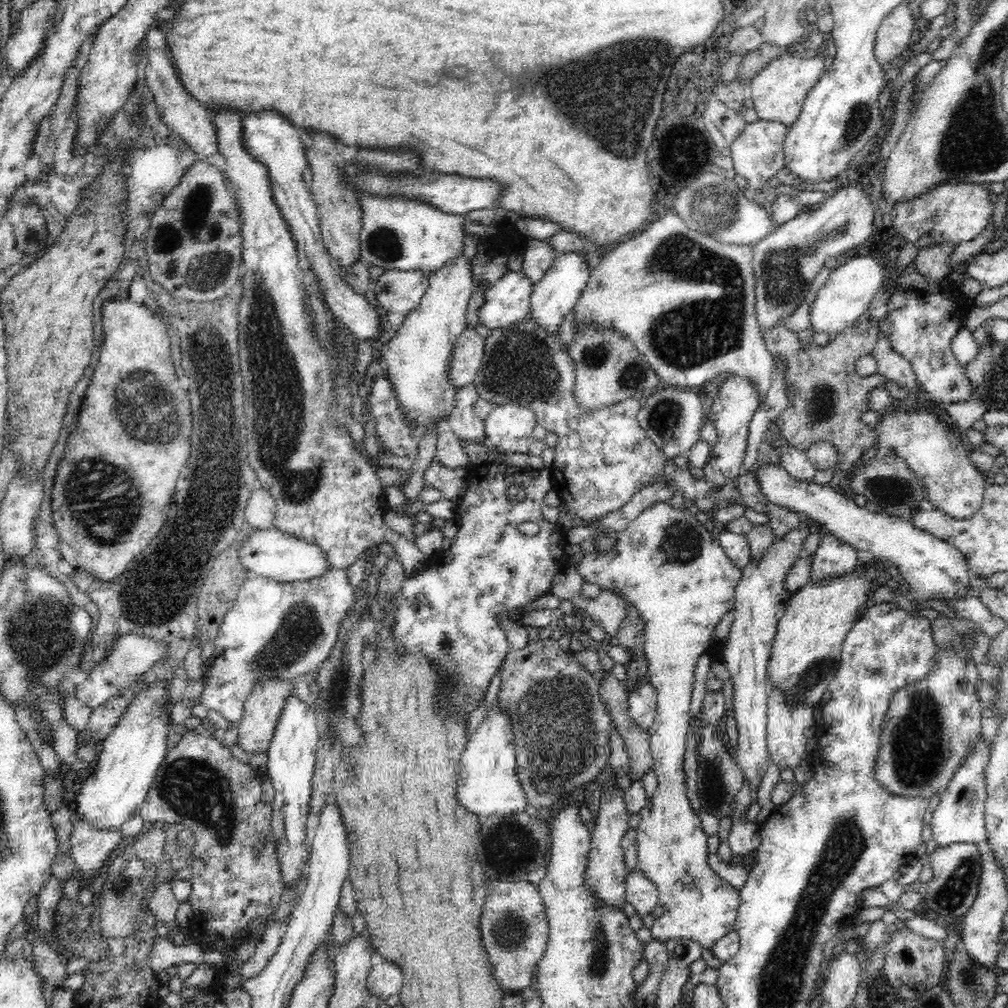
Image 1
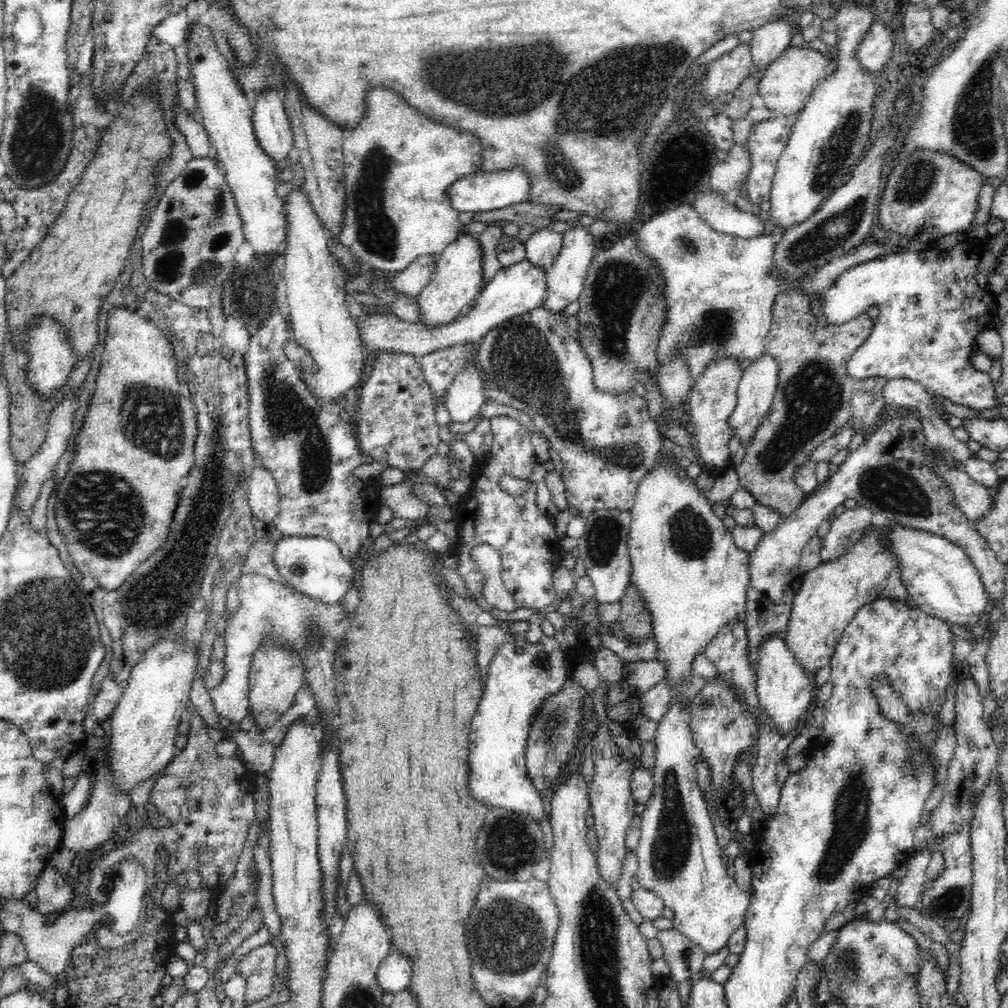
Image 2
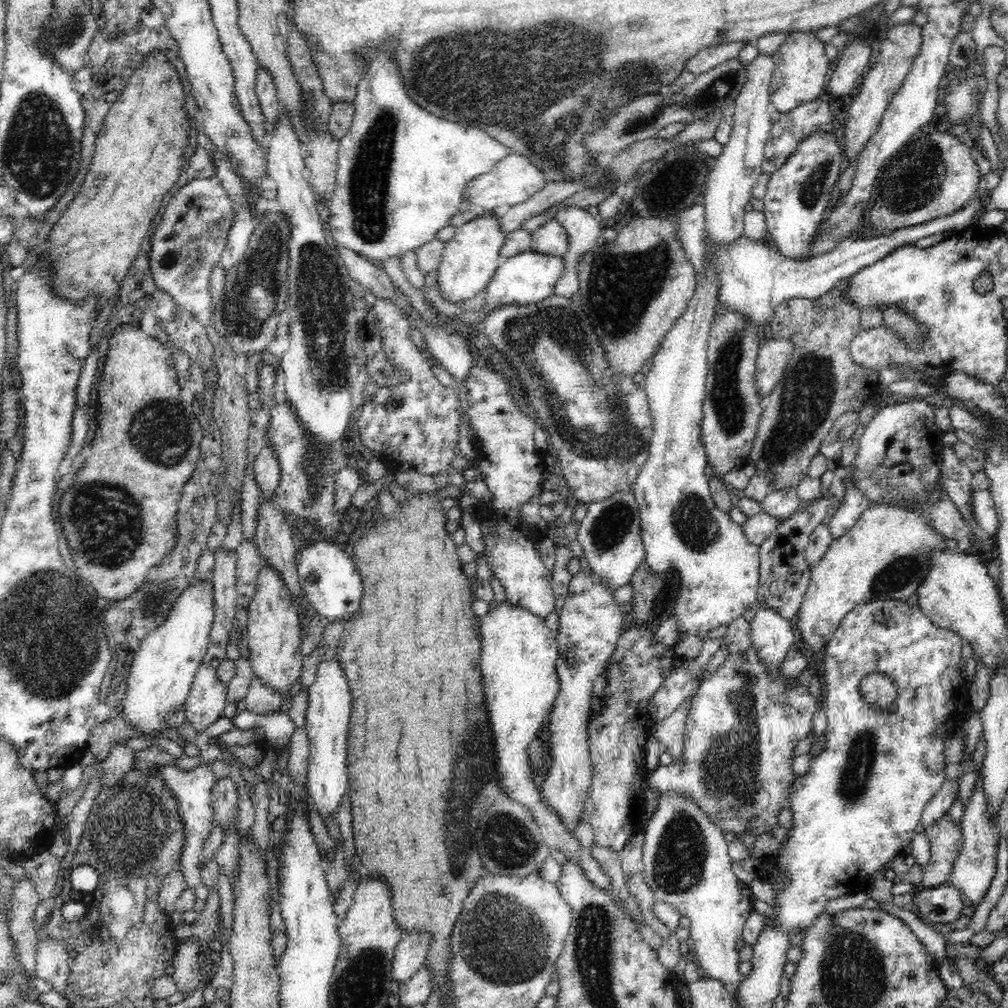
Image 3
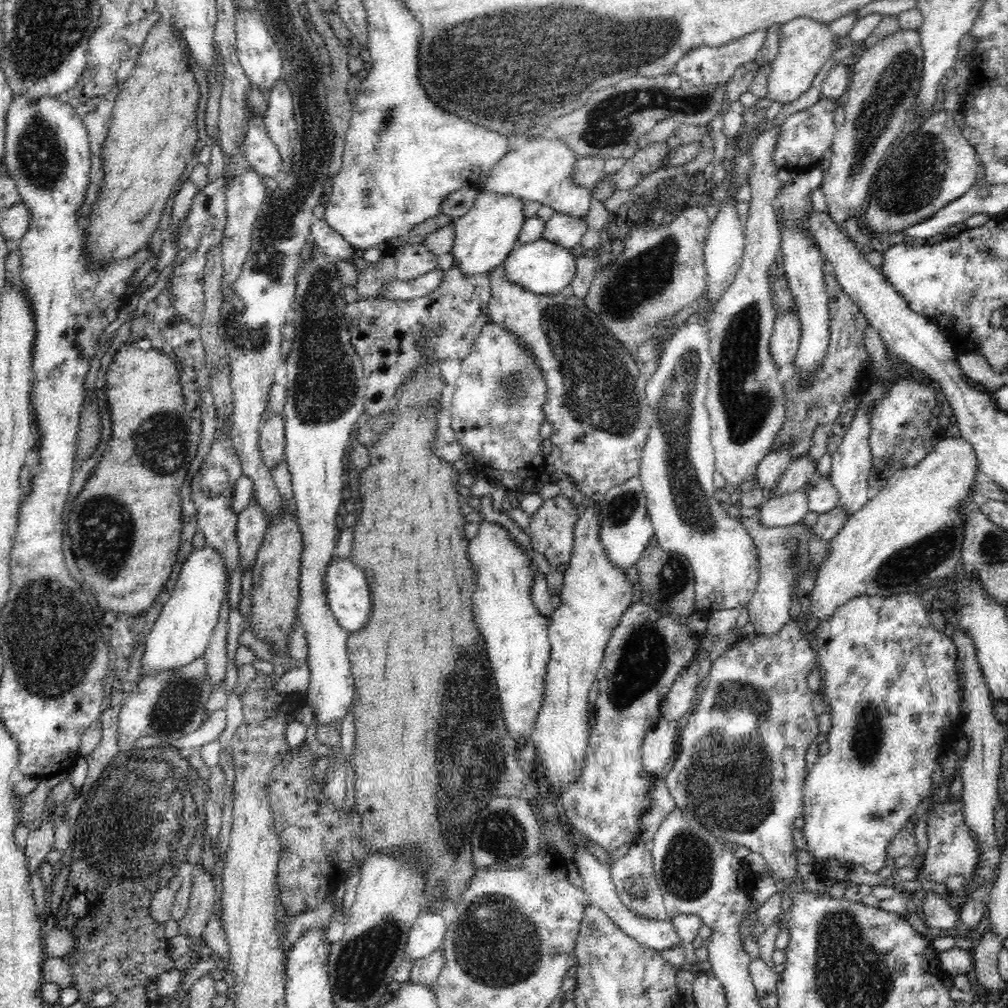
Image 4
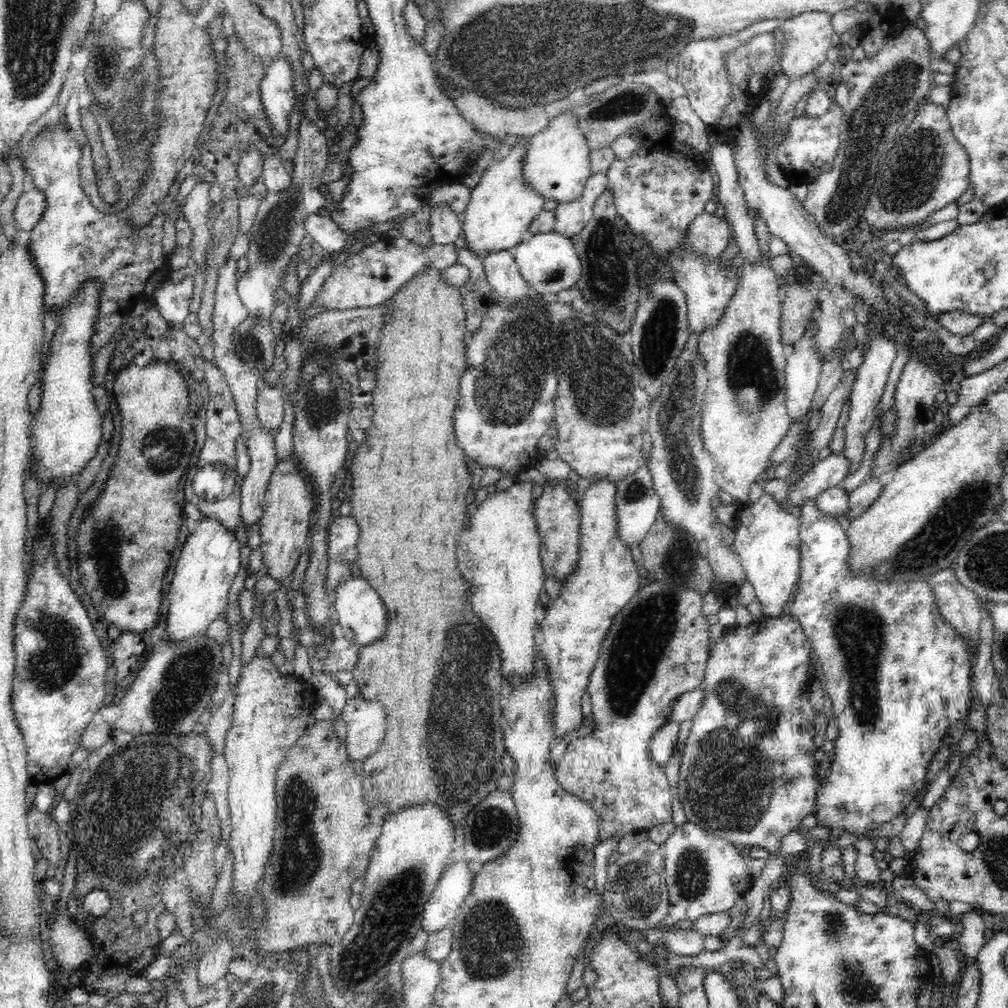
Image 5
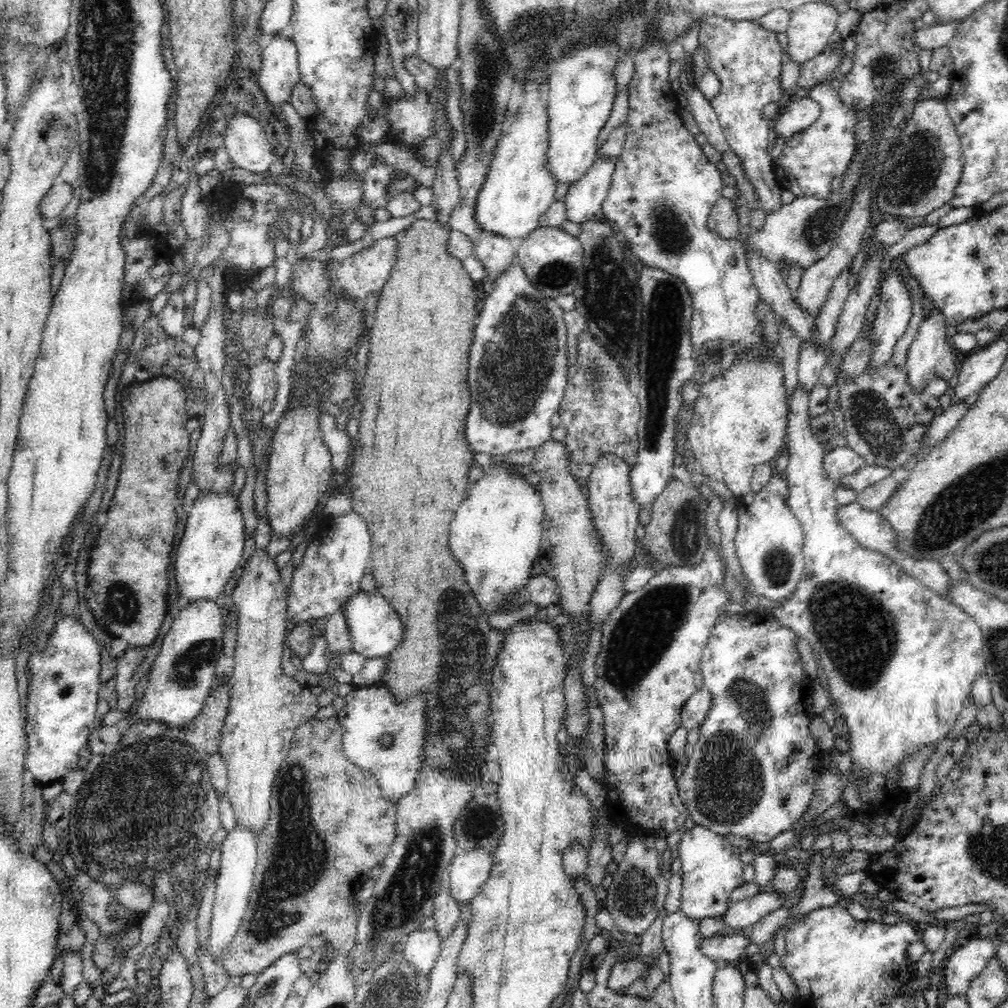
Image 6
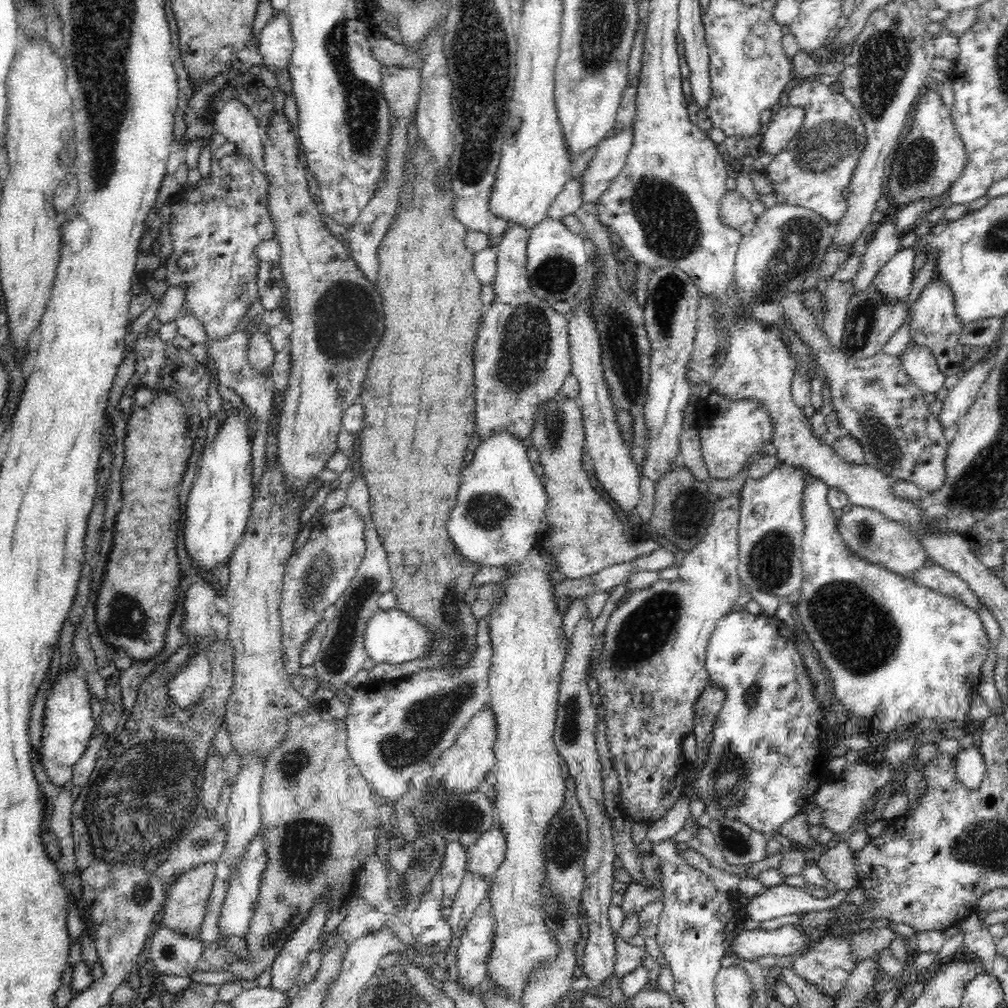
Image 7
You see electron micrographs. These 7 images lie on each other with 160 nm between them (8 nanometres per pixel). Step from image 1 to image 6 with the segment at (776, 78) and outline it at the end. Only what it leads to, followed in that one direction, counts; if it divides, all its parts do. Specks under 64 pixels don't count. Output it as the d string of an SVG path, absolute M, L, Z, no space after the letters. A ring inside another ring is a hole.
M812 2L793 11L785 30L788 37L788 57L798 65L812 61L836 38L836 19L839 13L833 4Z

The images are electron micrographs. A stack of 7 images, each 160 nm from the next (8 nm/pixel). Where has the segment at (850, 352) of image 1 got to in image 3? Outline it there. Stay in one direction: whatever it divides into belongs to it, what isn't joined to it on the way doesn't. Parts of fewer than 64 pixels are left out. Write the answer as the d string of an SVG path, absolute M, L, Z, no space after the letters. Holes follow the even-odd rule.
M849 278L842 279L823 298L791 298L780 302L774 310L773 319L767 327L767 337L771 339L790 339L794 345L791 359L785 366L780 382L768 395L767 402L758 423L753 447L748 456L748 464L753 464L757 472L771 472L770 488L778 490L782 486L797 488L800 480L808 476L810 462L819 452L821 442L830 432L838 416L845 412L860 412L871 396L878 394L880 384L877 373L856 364L851 357L850 346L860 327L860 307L847 301L845 290Z

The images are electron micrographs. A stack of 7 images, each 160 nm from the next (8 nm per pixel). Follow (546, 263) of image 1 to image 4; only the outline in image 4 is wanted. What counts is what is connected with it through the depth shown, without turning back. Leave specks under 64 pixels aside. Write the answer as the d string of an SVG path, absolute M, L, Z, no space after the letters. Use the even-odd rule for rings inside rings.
M555 212L545 222L541 238L562 248L571 249L576 244L580 244L580 238L582 238L586 229L586 217L570 217L566 214Z

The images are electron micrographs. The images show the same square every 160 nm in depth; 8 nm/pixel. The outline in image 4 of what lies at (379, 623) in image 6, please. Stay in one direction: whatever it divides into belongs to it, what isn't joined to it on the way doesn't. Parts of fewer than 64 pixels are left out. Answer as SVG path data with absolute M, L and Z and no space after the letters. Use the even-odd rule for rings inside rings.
M336 556L326 568L326 578L324 578L324 589L328 607L338 624L348 633L353 633L361 629L371 616L372 596L368 580L362 569L354 565L350 558L342 559Z

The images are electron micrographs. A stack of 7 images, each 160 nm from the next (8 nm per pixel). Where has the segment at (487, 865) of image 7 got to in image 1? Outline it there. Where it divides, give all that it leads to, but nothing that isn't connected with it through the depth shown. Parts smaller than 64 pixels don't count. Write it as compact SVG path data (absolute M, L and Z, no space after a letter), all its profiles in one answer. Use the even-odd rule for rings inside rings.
M389 960L374 965L367 976L366 986L372 996L386 1001L390 996L399 994L403 985L400 967Z

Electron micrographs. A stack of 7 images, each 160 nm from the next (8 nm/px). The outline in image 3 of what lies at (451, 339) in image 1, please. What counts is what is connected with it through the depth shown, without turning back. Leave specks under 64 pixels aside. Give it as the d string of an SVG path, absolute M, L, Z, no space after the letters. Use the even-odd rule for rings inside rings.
M491 212L488 217L474 218L456 228L455 235L445 244L442 258L437 268L438 290L442 298L452 304L464 302L483 292L490 282L495 270L502 261L500 247L505 234L499 227L501 212Z

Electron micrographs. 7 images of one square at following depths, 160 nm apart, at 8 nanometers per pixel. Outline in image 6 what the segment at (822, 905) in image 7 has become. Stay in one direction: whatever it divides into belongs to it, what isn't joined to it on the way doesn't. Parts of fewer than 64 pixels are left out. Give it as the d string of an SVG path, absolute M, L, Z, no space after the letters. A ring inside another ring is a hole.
M766 889L751 898L729 903L727 911L719 919L736 931L752 926L769 912L788 906L796 899L794 895L778 894Z

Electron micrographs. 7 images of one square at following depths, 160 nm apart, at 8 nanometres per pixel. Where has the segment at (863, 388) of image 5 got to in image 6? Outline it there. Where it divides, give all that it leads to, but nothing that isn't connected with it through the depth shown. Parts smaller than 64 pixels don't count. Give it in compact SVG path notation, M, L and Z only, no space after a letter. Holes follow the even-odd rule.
M890 269L881 284L880 302L873 324L874 350L869 368L884 366L890 360L896 343L906 332L912 318L912 298L900 270Z

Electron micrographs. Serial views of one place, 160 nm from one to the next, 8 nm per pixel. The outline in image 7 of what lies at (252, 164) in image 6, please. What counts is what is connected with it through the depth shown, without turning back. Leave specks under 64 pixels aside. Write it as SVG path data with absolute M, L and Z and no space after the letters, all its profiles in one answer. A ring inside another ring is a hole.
M228 98L213 115L213 130L223 134L227 142L236 145L236 151L252 159L263 171L262 127L255 114L238 99Z

